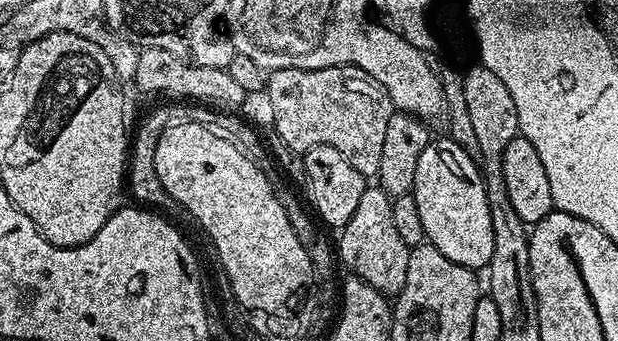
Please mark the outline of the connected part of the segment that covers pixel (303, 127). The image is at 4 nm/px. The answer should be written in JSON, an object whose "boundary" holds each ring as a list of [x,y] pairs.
{"boundary":[[[359,67],[280,69],[269,72],[264,95],[270,98],[274,131],[288,150],[305,153],[316,145],[332,145],[361,175],[377,176],[392,104],[371,75]]]}

